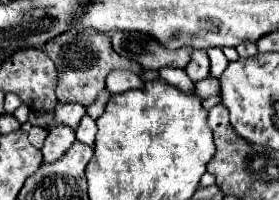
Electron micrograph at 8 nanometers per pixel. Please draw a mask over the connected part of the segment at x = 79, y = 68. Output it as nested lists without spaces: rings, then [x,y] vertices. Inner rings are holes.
[[[68,28],[64,34],[48,40],[44,50],[58,68],[56,96],[58,96],[58,102],[62,104],[78,102],[82,106],[90,106],[96,100],[98,92],[104,90],[104,80],[112,70],[132,70],[136,74],[142,72],[142,68],[136,62],[122,58],[112,50],[110,38],[106,34],[98,34],[94,30],[86,30],[82,34],[82,32],[76,32],[74,28]]]

